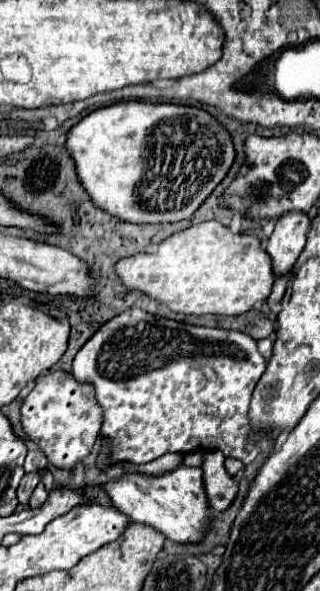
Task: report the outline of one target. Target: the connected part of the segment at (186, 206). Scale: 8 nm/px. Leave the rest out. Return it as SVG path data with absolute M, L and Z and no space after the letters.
M144 101L114 103L92 111L68 131L66 151L74 159L76 175L92 203L116 219L136 225L164 225L192 217L234 161L232 137L210 113L196 107Z

